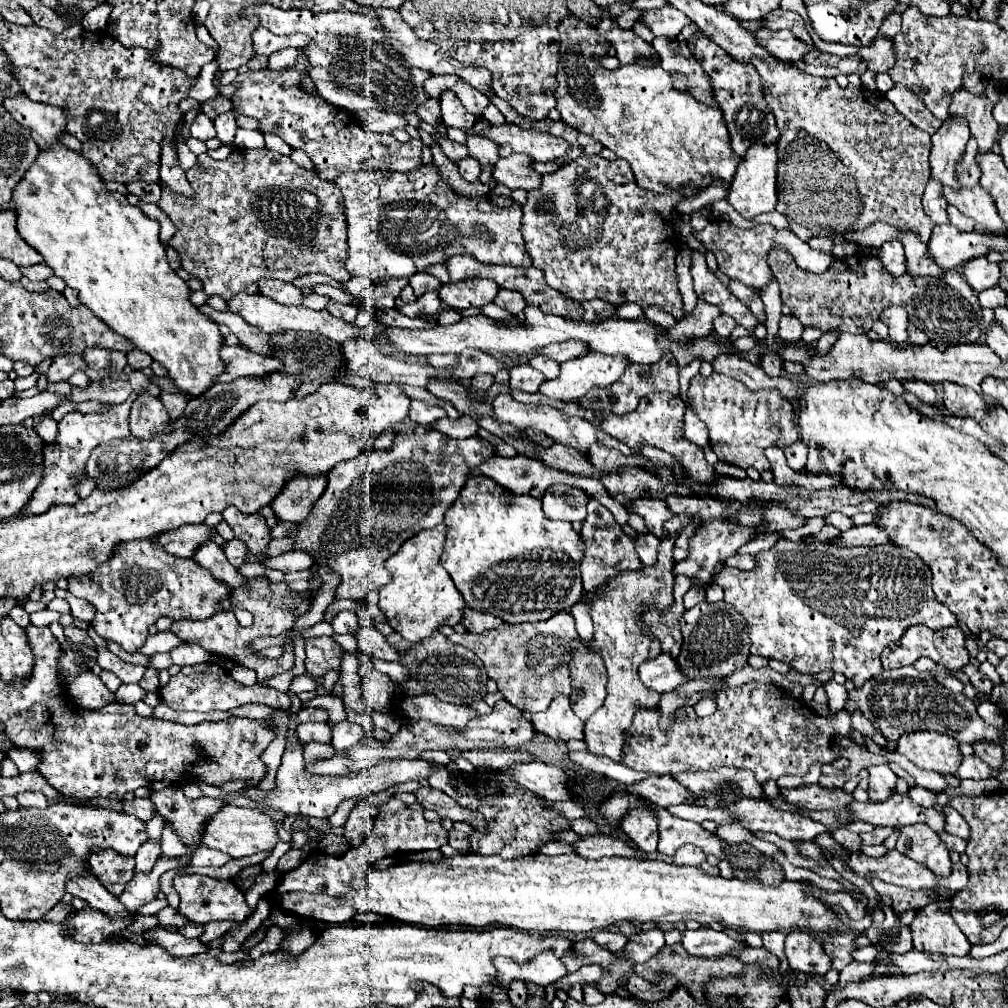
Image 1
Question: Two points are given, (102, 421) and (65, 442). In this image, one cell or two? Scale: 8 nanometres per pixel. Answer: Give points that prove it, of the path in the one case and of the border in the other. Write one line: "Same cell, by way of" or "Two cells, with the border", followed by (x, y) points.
Same cell, by way of (82, 424)

